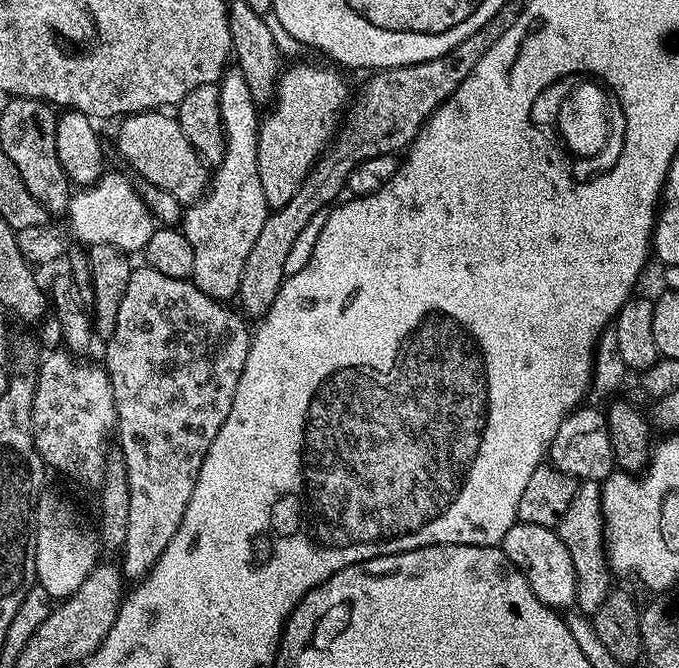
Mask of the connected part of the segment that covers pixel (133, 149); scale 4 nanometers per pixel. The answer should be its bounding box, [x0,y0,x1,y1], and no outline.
[116,110,210,206]

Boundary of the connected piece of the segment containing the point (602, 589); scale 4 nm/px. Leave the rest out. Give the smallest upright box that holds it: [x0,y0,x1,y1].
[558,480,613,618]

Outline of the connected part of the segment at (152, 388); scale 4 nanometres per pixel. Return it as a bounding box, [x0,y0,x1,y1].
[102,266,252,582]

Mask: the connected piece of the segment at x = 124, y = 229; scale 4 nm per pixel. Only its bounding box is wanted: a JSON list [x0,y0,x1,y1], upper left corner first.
[66,170,158,254]

